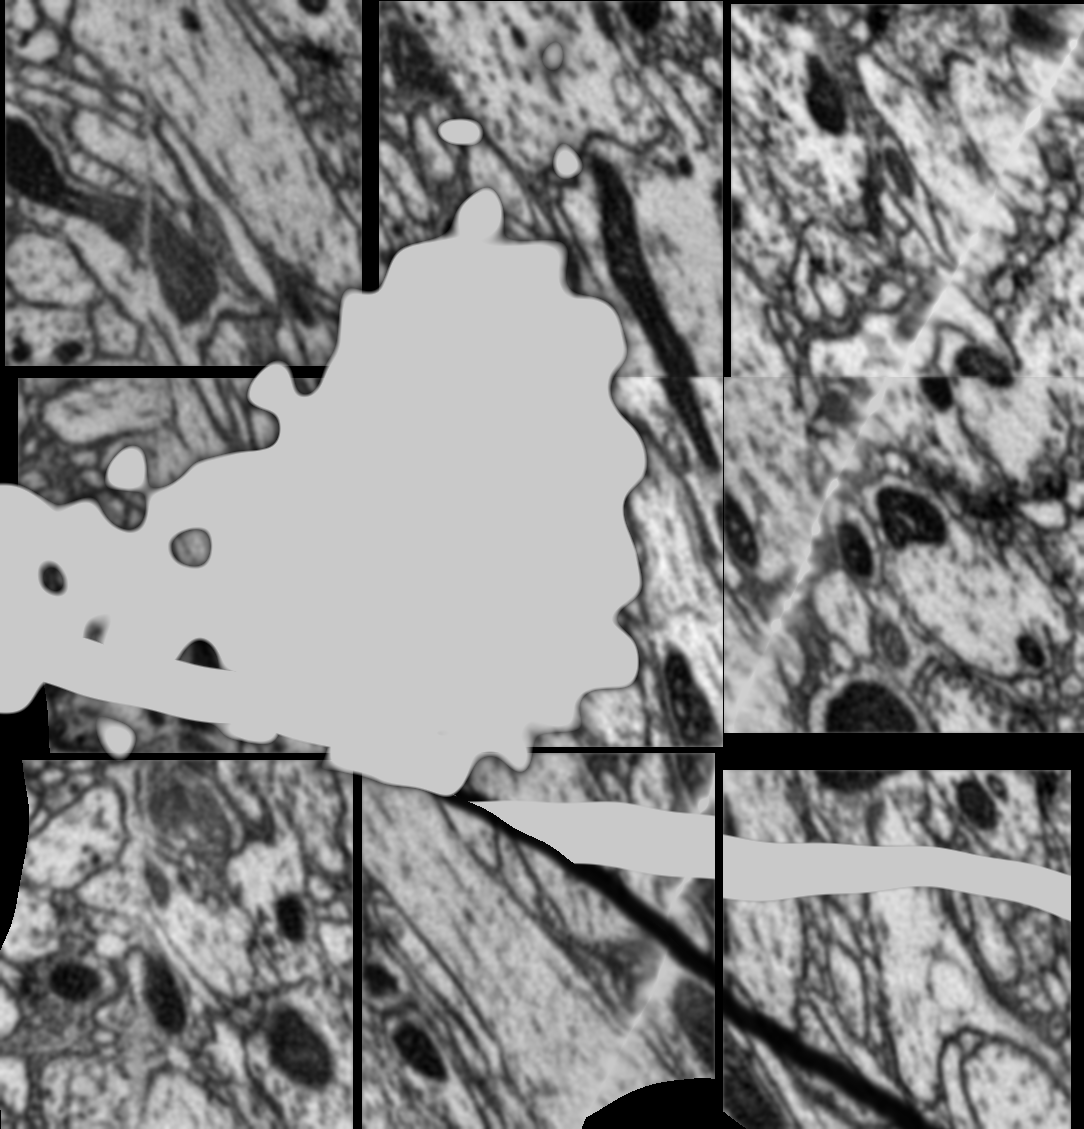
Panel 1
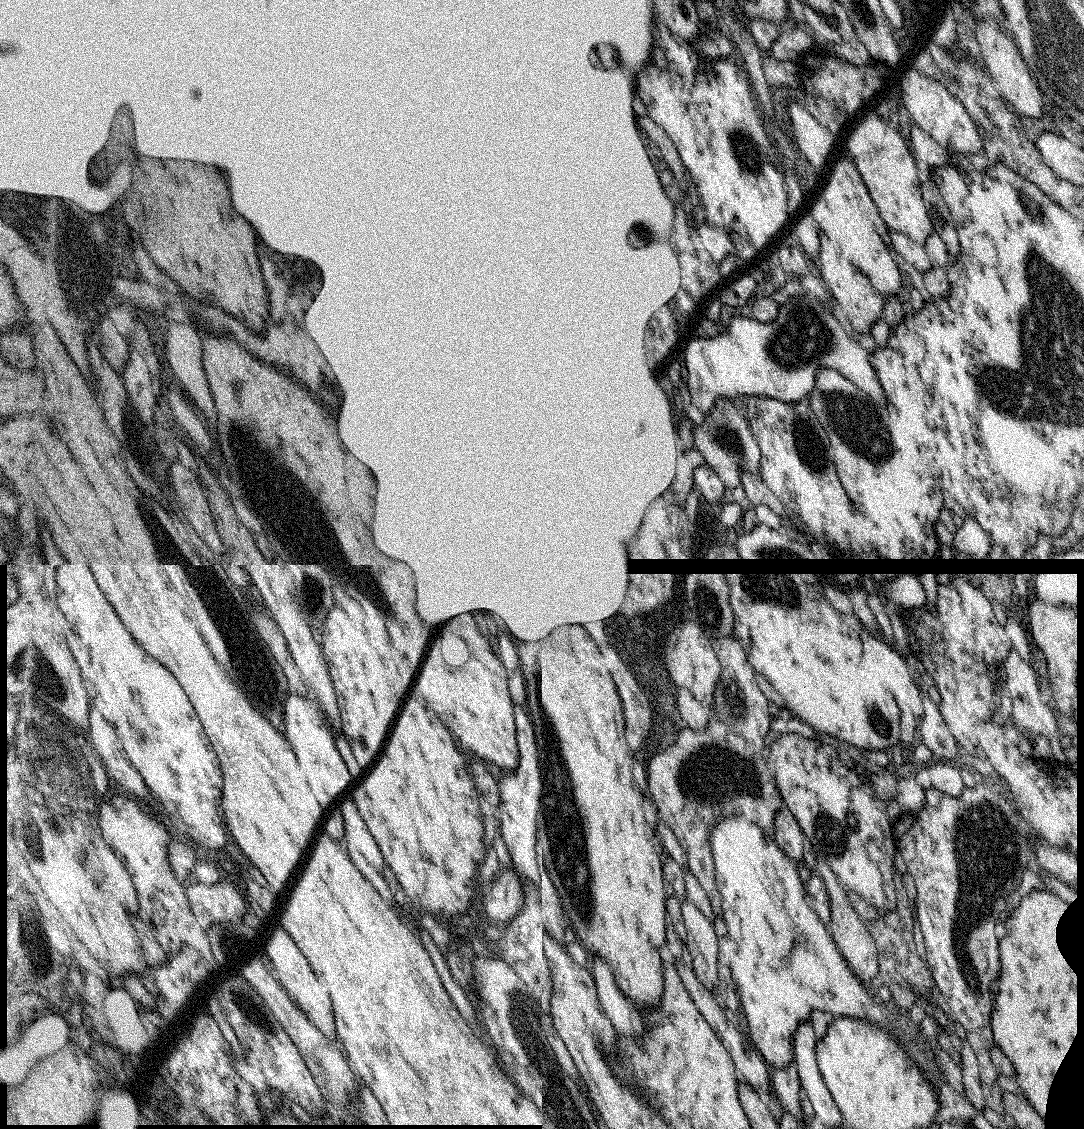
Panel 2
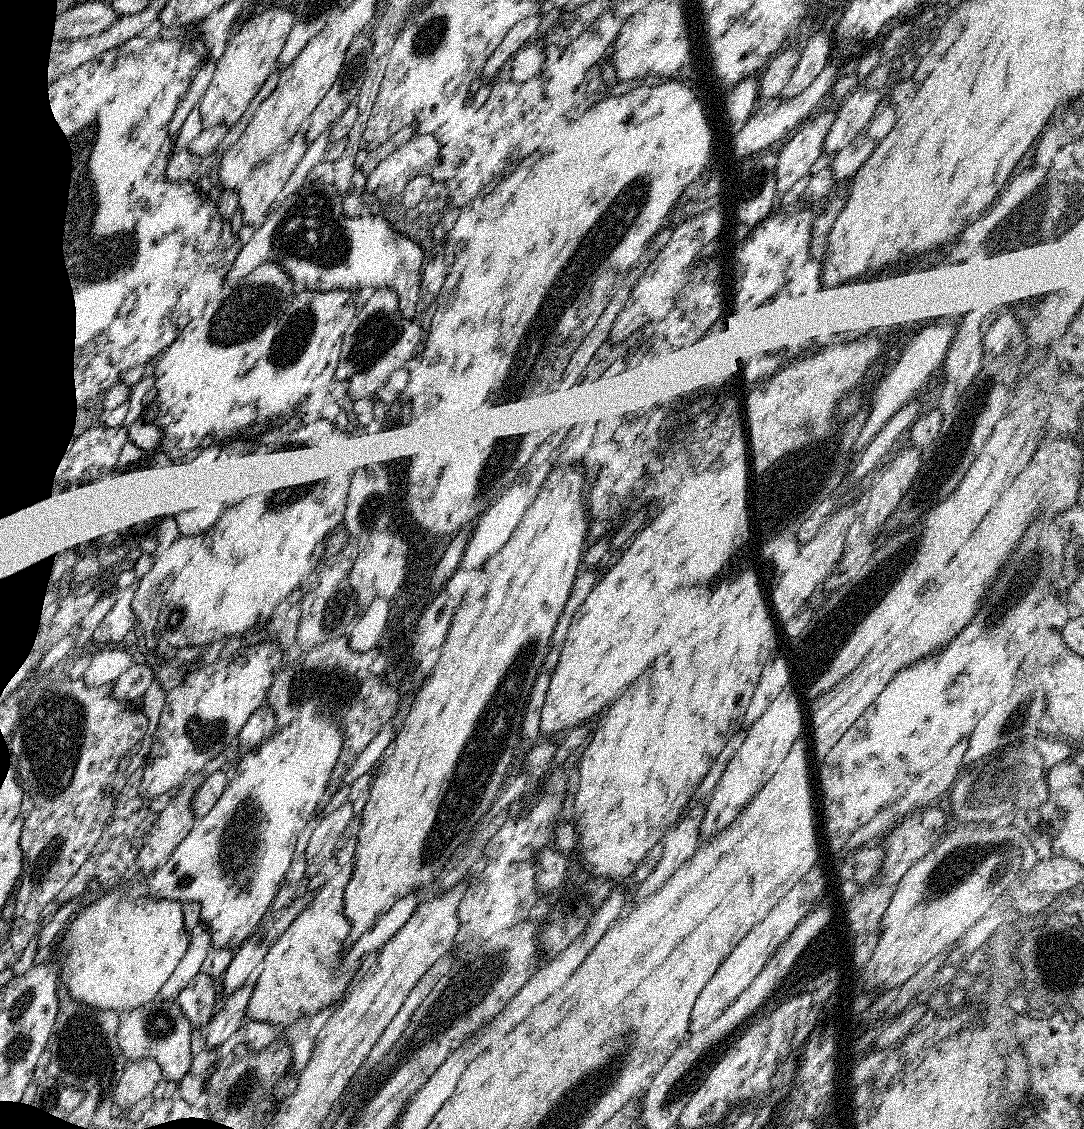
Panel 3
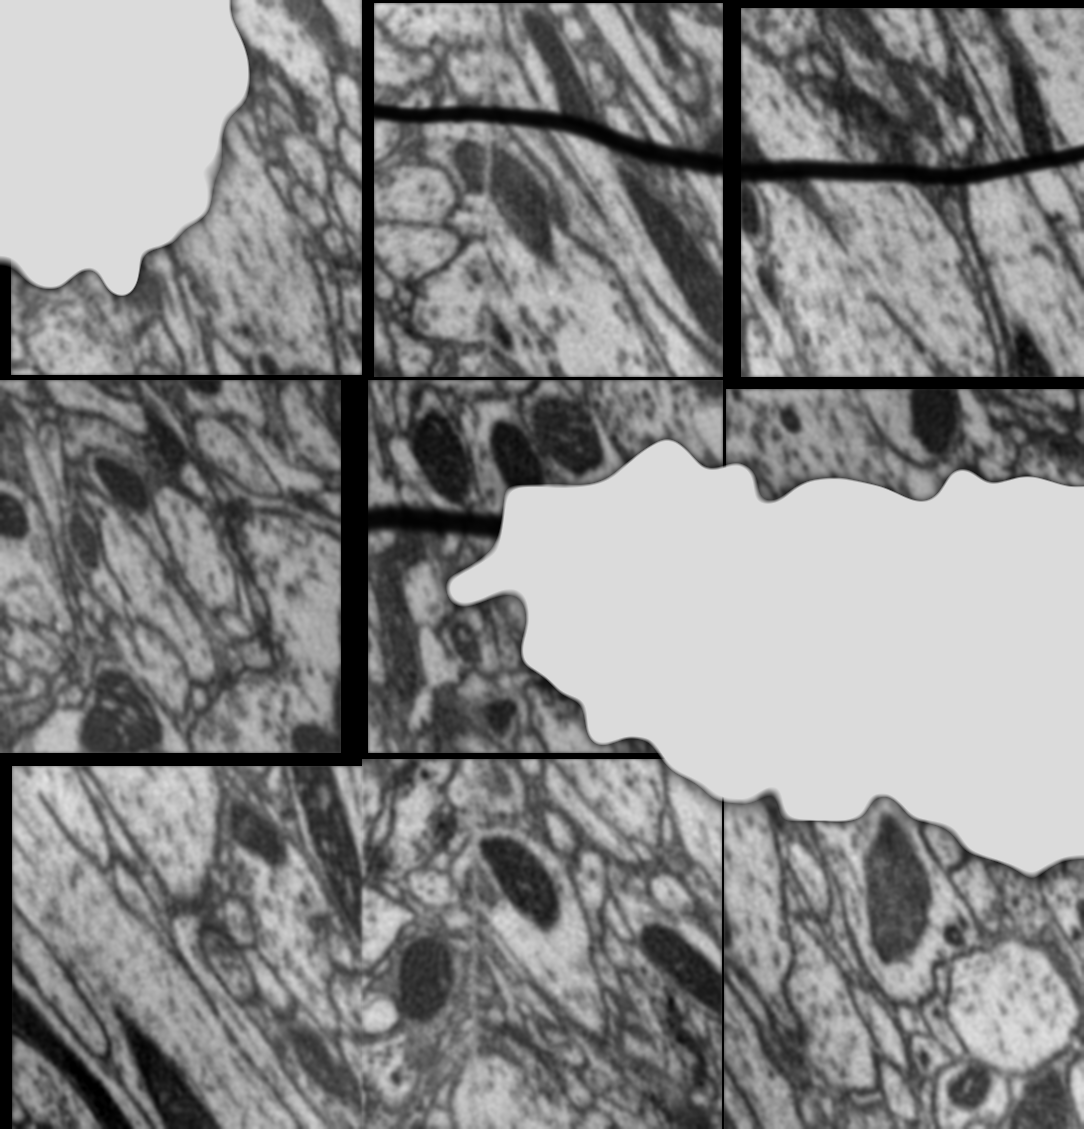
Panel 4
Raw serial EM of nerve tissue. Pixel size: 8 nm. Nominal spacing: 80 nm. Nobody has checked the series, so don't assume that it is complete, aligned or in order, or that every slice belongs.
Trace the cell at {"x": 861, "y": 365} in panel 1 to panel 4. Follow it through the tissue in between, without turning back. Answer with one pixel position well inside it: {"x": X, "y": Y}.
{"x": 119, "y": 728}

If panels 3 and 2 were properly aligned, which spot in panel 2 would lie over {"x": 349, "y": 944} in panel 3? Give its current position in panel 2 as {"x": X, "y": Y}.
{"x": 648, "y": 1037}

